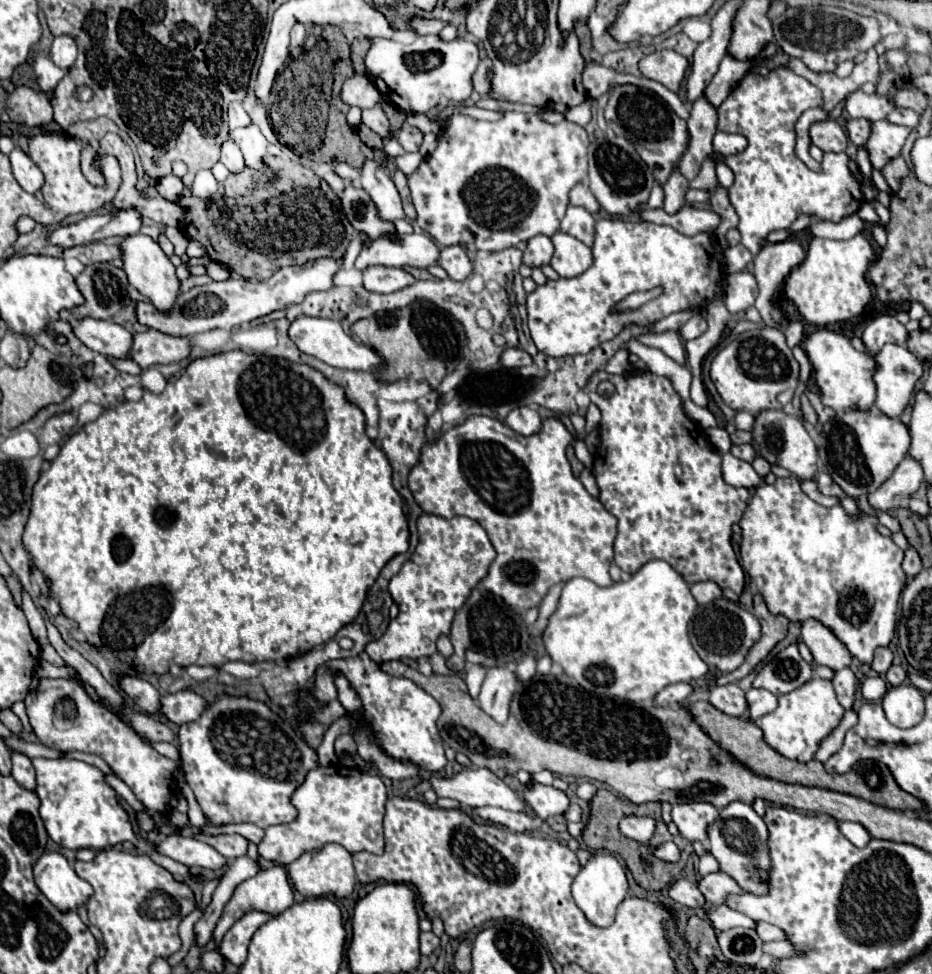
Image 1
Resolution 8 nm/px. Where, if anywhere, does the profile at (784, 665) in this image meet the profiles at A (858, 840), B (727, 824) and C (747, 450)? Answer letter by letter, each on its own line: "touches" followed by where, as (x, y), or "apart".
A: apart
B: apart
C: apart

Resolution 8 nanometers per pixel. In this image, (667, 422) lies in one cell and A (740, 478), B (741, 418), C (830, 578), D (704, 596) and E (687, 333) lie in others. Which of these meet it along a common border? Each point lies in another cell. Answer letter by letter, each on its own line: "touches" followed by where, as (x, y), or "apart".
A: touches (730, 483)
B: apart
C: touches (746, 507)
D: touches (708, 580)
E: apart

